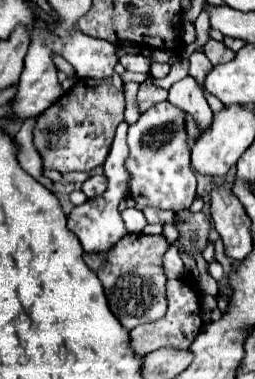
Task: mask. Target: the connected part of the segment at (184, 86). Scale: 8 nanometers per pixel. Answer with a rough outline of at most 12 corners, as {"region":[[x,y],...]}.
{"region":[[190,76],[172,84],[168,102],[194,118],[200,134],[214,114]]}

